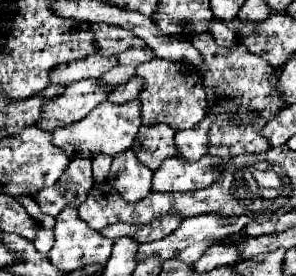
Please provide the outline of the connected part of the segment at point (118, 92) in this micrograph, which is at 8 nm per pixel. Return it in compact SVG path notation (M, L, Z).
M131 77L125 85L117 85L111 93L109 93L109 101L111 103L125 103L131 99L137 99L139 93L143 89L143 81L139 81L139 77Z

